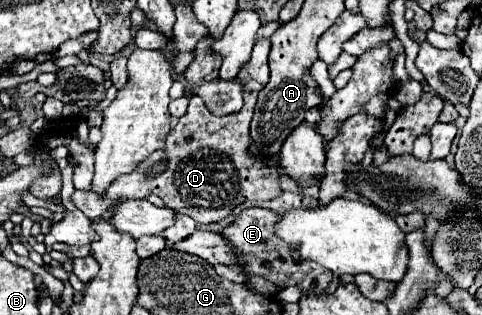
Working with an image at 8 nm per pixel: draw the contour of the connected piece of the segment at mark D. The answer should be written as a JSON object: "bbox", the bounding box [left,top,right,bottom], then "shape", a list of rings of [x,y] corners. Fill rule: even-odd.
{"bbox":[72,80,280,224],"shape":[[[248,80],[242,82],[244,88],[244,108],[236,114],[226,114],[226,116],[216,116],[210,110],[206,110],[204,100],[200,96],[192,96],[190,98],[190,106],[188,112],[180,118],[180,122],[170,130],[164,150],[156,150],[154,154],[150,154],[148,160],[140,162],[140,168],[136,168],[132,174],[124,174],[120,178],[116,178],[112,182],[112,186],[104,192],[104,194],[96,194],[94,190],[74,190],[72,194],[72,202],[78,210],[82,210],[88,218],[98,218],[104,214],[104,210],[108,210],[108,206],[112,206],[118,200],[126,200],[126,198],[146,198],[148,194],[156,194],[164,200],[164,204],[176,212],[182,212],[190,218],[194,218],[196,222],[202,224],[210,224],[210,222],[220,222],[224,220],[236,206],[244,204],[244,202],[256,202],[256,200],[272,200],[280,194],[280,178],[276,174],[270,174],[268,168],[260,162],[256,162],[248,148],[250,148],[250,120],[252,120],[252,112],[254,112],[254,104],[256,104],[256,96],[258,90],[262,88],[260,84]],[[162,160],[166,160],[166,170],[158,172],[158,174],[146,174],[150,168],[158,166]]]}

